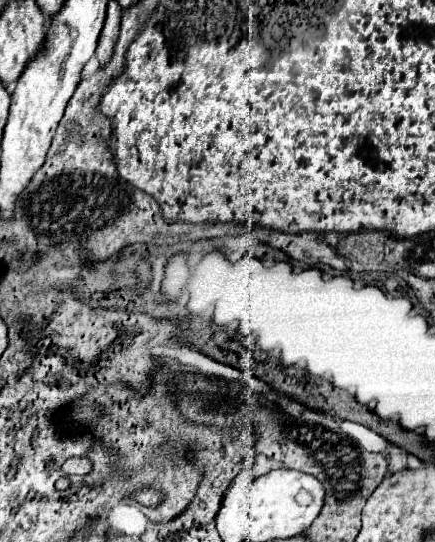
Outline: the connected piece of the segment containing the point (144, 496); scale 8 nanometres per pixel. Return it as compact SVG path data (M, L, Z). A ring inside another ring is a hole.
M143 489L143 491L139 491L139 493L135 495L135 499L141 501L143 505L157 505L157 503L161 501L161 493L157 493L157 491L153 491L153 489Z

